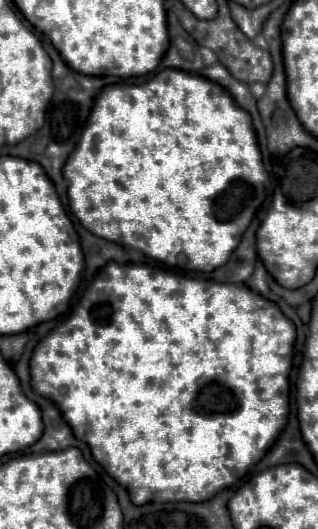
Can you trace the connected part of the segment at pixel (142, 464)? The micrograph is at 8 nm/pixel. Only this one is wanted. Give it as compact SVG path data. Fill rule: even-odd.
M112 261L100 271L98 281L94 281L90 293L80 299L80 305L72 317L50 331L50 335L36 345L30 359L30 385L36 395L44 395L58 405L76 439L88 443L92 457L106 469L110 477L128 489L134 505L144 505L148 501L204 502L220 493L220 489L240 481L246 471L264 457L264 453L278 439L278 433L284 429L288 419L288 373L292 367L294 339L294 323L286 319L272 301L252 293L246 285L190 279L150 265L120 265Z

